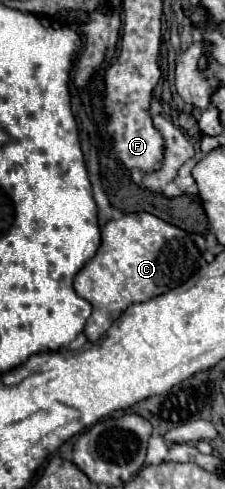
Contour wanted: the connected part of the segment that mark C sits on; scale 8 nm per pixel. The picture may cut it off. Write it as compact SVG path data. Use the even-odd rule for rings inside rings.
M144 211L108 220L99 214L102 243L96 255L74 277L76 295L92 305L92 315L84 327L88 341L98 341L128 305L148 301L186 283L200 269L204 251L198 235L186 233Z

